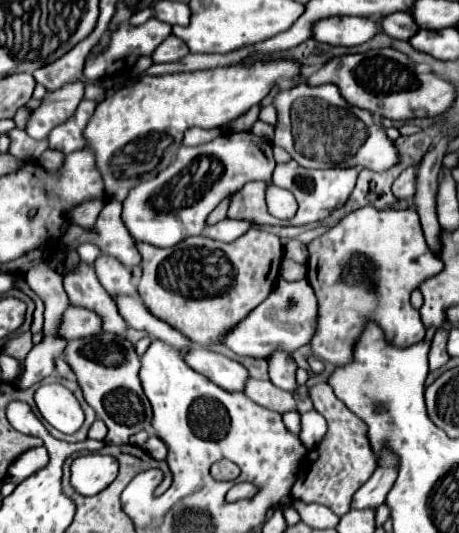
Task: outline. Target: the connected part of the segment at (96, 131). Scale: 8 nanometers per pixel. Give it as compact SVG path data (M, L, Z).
M283 58L283 60L255 60L249 64L231 64L229 68L211 68L209 72L145 76L139 82L125 86L107 96L105 100L101 100L85 128L85 138L89 146L95 150L95 164L105 180L105 192L109 200L123 202L131 188L145 180L151 180L153 176L157 176L157 172L165 170L171 164L173 156L177 154L183 140L183 132L187 128L191 126L221 128L233 122L241 114L245 114L251 106L259 104L281 78L293 80L301 74L301 70L303 64L291 58Z

